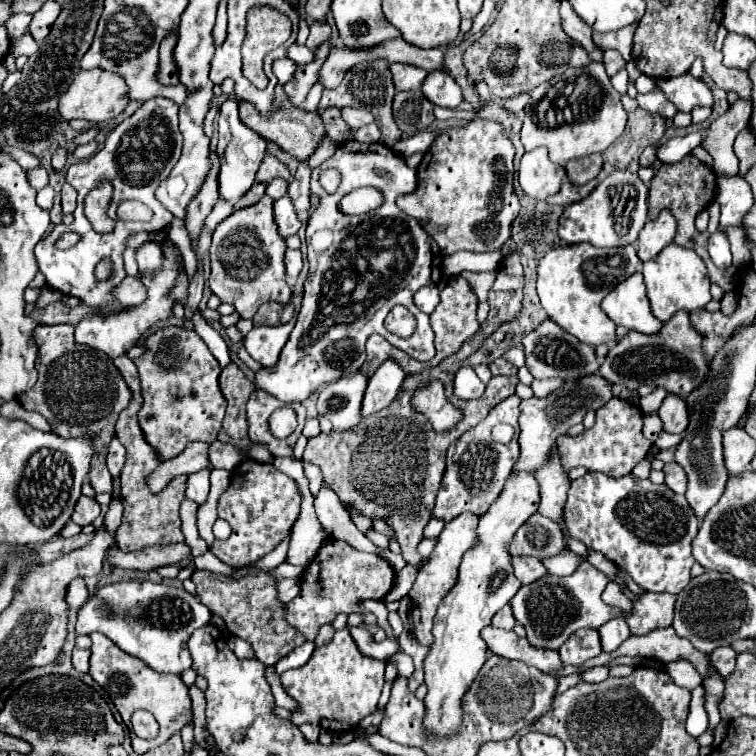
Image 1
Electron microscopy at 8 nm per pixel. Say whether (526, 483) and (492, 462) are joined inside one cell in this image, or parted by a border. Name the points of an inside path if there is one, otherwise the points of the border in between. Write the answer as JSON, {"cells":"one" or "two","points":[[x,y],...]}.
{"cells":"two","points":[[479,517],[482,516],[482,514],[488,512],[490,506],[497,500],[498,492],[501,492],[504,489],[505,481],[512,474]]}

